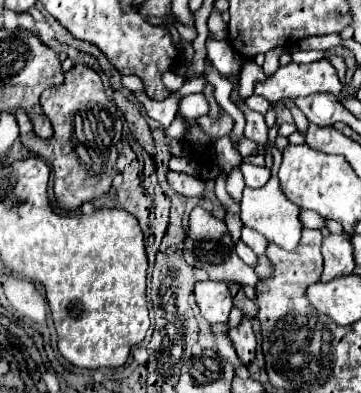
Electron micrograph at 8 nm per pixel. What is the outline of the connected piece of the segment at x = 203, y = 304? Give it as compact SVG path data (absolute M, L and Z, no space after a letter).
M197 282L195 284L195 302L201 310L201 316L209 322L209 324L225 324L229 310L233 308L229 290L225 282Z

